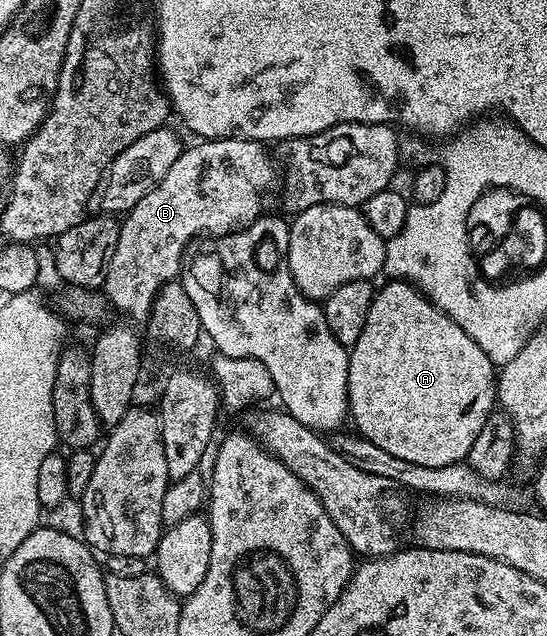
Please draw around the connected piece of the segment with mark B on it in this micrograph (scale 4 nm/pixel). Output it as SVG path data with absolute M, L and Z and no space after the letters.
M202 139L194 142L198 143L191 147L189 144L183 149L180 157L176 157L176 162L172 164L172 169L164 173L162 180L148 189L148 193L144 193L144 197L136 201L131 211L125 212L118 229L116 253L112 253L112 261L108 261L104 298L113 310L115 307L120 314L127 315L138 323L145 324L149 320L158 290L165 283L179 278L187 254L186 246L207 233L217 237L223 233L241 231L249 223L255 223L263 214L262 202L265 201L266 194L273 189L274 182L276 187L280 179L280 171L279 168L278 171L274 168L273 157L262 148L265 146L257 139Z

